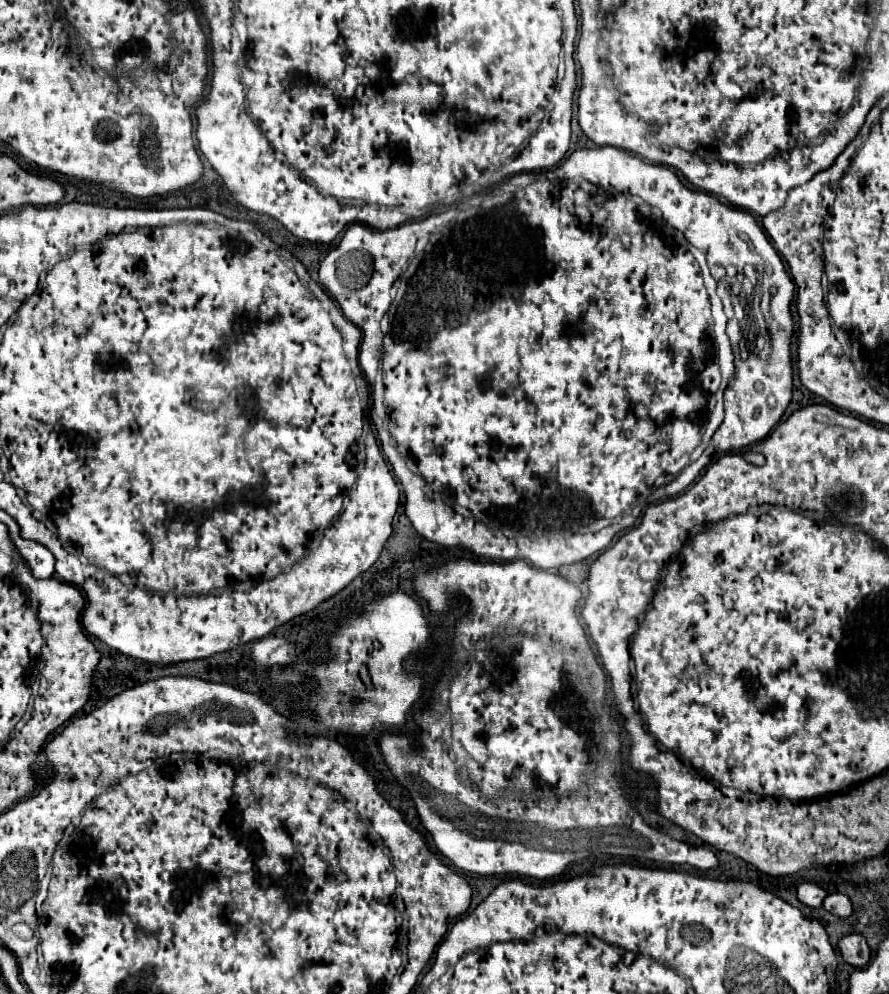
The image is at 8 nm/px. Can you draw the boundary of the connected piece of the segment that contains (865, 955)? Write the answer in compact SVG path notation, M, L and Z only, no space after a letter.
M847 934L839 940L837 946L839 946L843 960L851 964L853 968L863 968L871 958L871 950L861 934Z

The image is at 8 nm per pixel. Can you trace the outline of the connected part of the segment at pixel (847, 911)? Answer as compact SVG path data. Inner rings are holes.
M829 894L825 900L823 900L823 908L839 918L847 918L851 916L851 900L845 896L845 894Z

